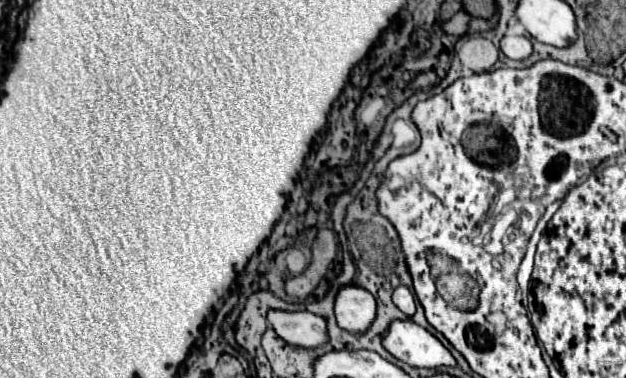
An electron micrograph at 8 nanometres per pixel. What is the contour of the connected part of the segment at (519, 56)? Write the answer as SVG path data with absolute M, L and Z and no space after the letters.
M504 36L500 42L500 50L512 60L526 60L532 54L532 42L526 36Z

